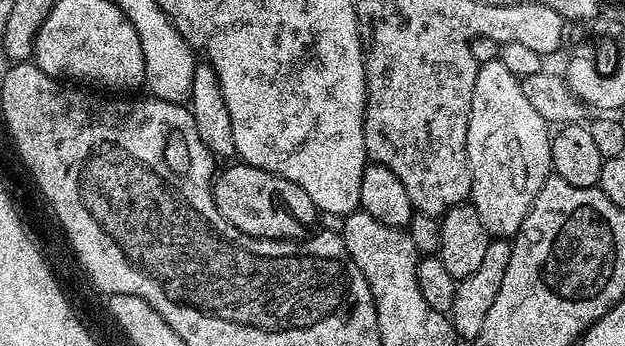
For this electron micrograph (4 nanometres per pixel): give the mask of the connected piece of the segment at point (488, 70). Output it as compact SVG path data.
M498 59L478 66L467 131L472 171L470 202L493 239L509 239L521 229L543 183L550 177L551 129L525 97L520 78Z

